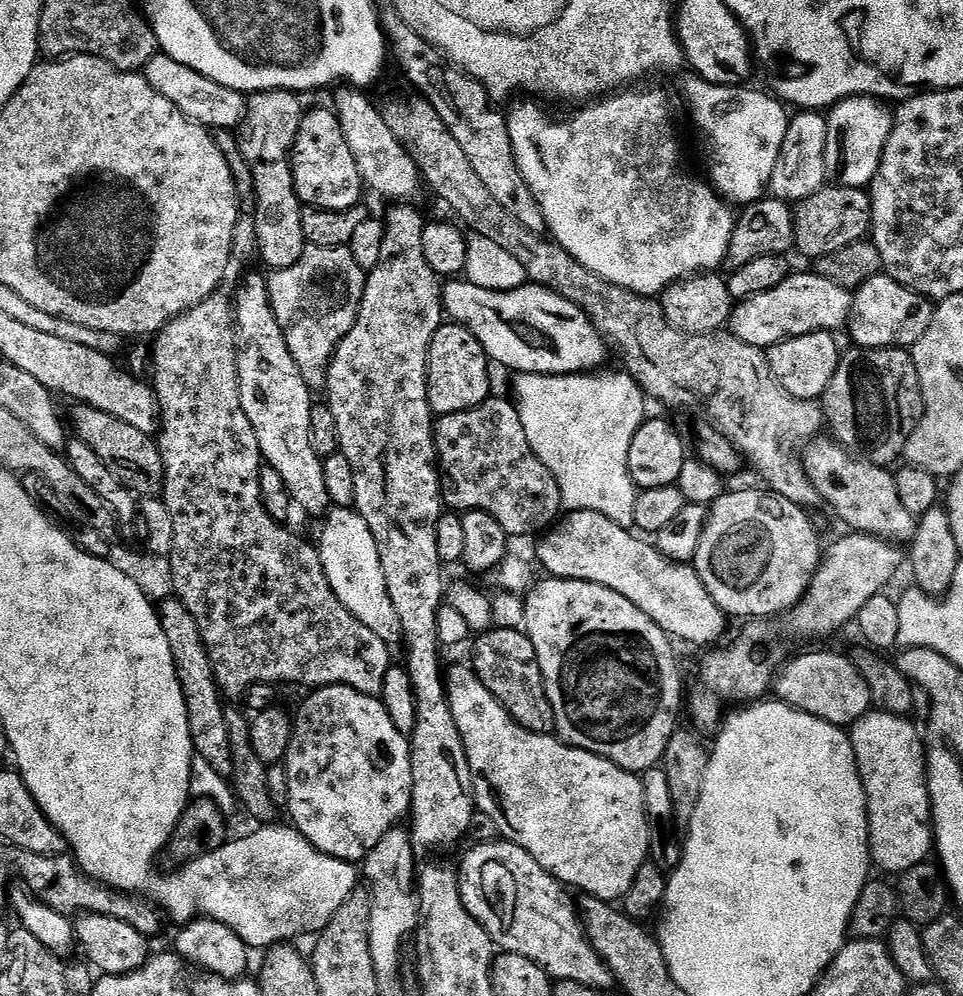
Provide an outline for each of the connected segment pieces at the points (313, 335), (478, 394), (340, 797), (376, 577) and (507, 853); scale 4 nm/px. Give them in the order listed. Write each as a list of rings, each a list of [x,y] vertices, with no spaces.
[[[308,244],[302,258],[294,262],[294,266],[273,271],[267,277],[268,294],[272,297],[272,309],[278,318],[278,326],[282,326],[282,334],[286,338],[286,346],[290,346],[290,354],[294,354],[294,362],[302,374],[302,378],[313,390],[323,389],[328,378],[328,365],[336,347],[350,334],[354,322],[360,313],[360,303],[364,297],[364,281],[366,271],[355,261],[354,254],[348,246],[323,248]]]
[[[455,322],[441,323],[428,347],[428,401],[433,413],[437,417],[449,416],[483,404],[493,391],[488,368],[489,358],[470,330]]]
[[[289,792],[286,812],[292,815],[295,829],[317,850],[336,859],[363,862],[383,836],[409,815],[411,806],[412,792]]]
[[[351,507],[335,508],[327,513],[323,521],[324,533],[318,539],[320,561],[326,570],[326,578],[338,602],[342,602],[342,606],[346,606],[346,610],[362,622],[362,626],[374,630],[382,642],[390,646],[399,645],[404,639],[402,618],[398,618],[398,610],[394,610],[394,602],[390,602],[378,542],[374,542],[374,534],[370,534],[370,526],[366,526],[359,512]]]
[[[497,841],[472,847],[465,854],[461,864],[458,864],[459,905],[466,908],[470,916],[485,928],[492,943],[500,952],[516,953],[530,958],[547,974],[551,970],[556,970],[556,980],[567,980],[568,974],[572,976],[576,974],[574,962],[572,964],[568,962],[568,966],[572,966],[572,972],[566,972],[564,960],[558,958],[560,956],[564,958],[564,954],[574,956],[574,950],[588,950],[586,944],[589,941],[577,905],[569,896],[571,893],[560,880],[554,878],[544,867],[539,866],[528,851],[512,841]]]

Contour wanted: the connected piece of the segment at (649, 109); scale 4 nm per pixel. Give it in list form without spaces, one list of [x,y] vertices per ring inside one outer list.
[[[620,90],[615,94],[605,95],[595,102],[588,102],[583,105],[581,112],[573,114],[569,120],[564,120],[559,124],[556,120],[548,120],[548,112],[540,104],[516,104],[512,108],[512,113],[507,113],[508,133],[510,142],[514,146],[514,158],[518,162],[518,170],[530,186],[534,198],[544,215],[544,222],[551,239],[562,246],[586,270],[598,274],[606,282],[614,286],[622,286],[631,292],[637,292],[639,296],[659,297],[665,288],[675,284],[677,280],[683,280],[693,274],[707,273],[709,270],[716,270],[728,259],[728,247],[732,231],[736,228],[738,219],[733,205],[725,200],[707,179],[699,180],[696,176],[691,176],[684,169],[684,160],[680,157],[680,136],[676,133],[676,120],[672,117],[672,104],[668,101],[668,96],[664,92],[632,92],[636,90]]]

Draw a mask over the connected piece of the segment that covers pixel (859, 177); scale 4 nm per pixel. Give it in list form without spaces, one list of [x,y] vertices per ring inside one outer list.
[[[848,96],[833,104],[827,113],[828,125],[824,128],[824,172],[829,176],[833,185],[842,188],[867,189],[872,183],[872,177],[876,175],[876,168],[880,165],[880,159],[884,153],[886,142],[892,133],[891,111],[883,108],[879,99],[870,96]]]

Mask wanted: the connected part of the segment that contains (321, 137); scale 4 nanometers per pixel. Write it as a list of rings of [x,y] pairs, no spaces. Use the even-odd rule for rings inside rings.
[[[331,107],[303,113],[303,120],[292,143],[292,177],[301,205],[344,212],[361,203],[362,179],[354,156],[346,144],[339,118]]]

